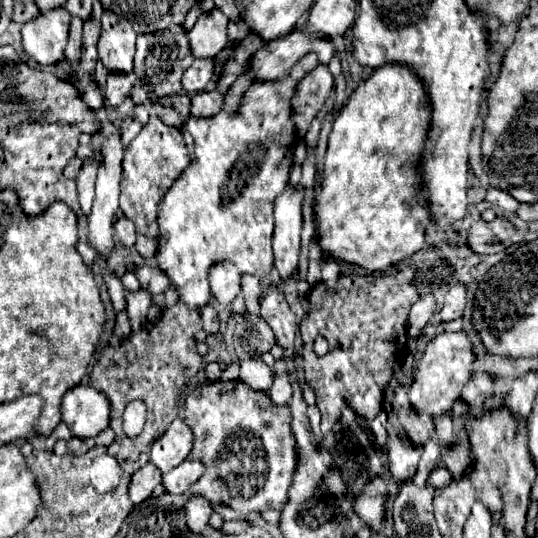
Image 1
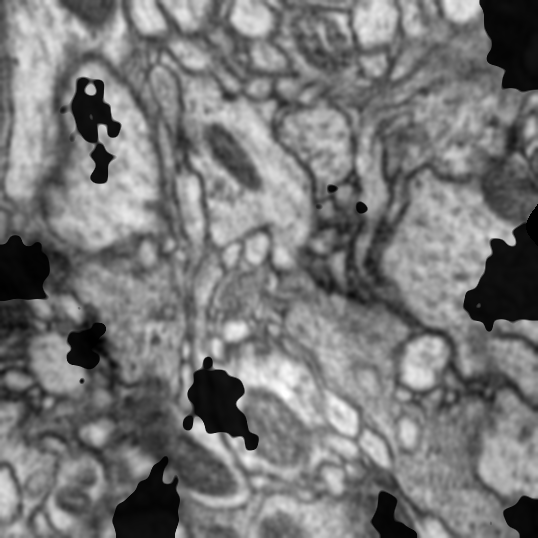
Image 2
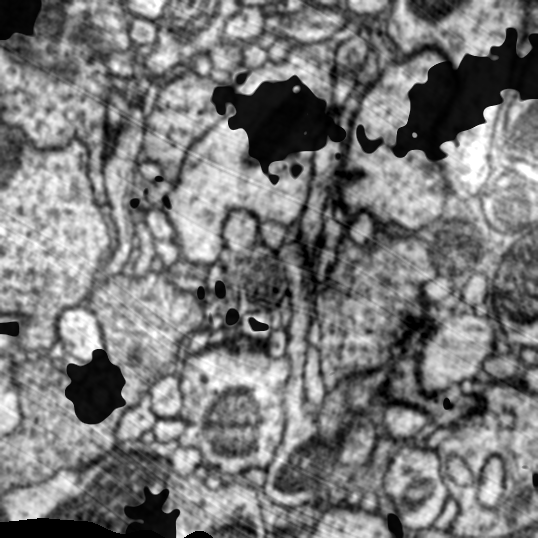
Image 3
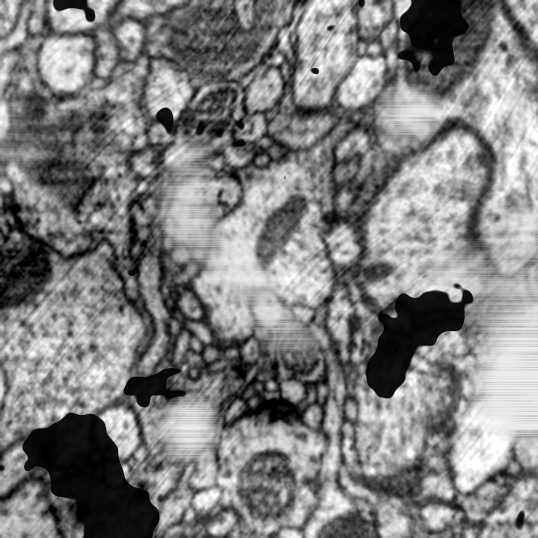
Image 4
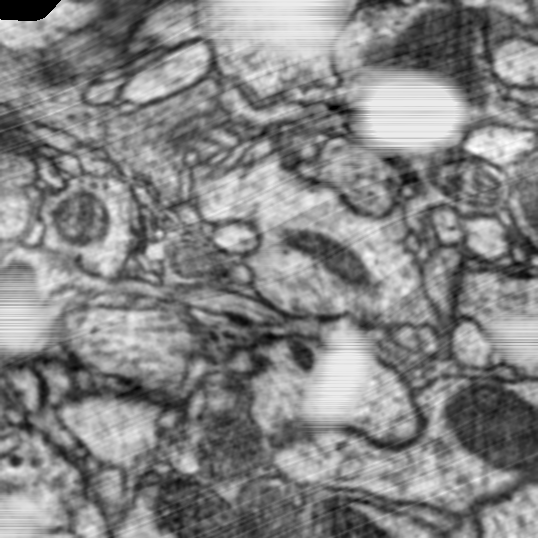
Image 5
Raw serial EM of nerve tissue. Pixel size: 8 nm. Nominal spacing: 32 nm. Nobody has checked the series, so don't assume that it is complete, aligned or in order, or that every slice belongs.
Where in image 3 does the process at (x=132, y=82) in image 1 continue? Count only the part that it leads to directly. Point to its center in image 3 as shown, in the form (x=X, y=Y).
(x=143, y=32)

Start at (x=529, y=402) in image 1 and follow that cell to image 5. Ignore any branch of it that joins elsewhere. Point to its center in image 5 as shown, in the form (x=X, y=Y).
(x=86, y=518)

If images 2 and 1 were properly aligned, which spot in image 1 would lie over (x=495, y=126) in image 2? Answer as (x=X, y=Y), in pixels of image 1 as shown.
(x=0, y=165)

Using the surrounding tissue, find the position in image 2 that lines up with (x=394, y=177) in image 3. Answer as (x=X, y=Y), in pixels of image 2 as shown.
(x=108, y=205)

